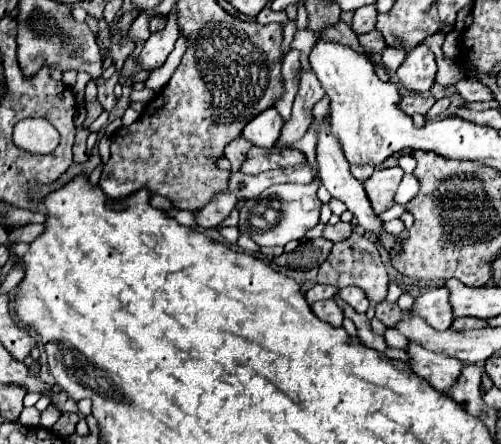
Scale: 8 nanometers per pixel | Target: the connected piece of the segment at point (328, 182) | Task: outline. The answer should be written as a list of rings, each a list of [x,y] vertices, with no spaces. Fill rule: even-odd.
[[[323,118],[319,122],[319,128],[317,128],[317,166],[319,166],[319,178],[321,178],[321,184],[329,190],[329,194],[337,200],[341,200],[347,210],[357,218],[359,226],[365,228],[367,232],[373,232],[379,236],[379,240],[383,242],[383,246],[387,250],[391,250],[391,244],[395,244],[395,236],[393,234],[383,234],[381,232],[381,220],[377,218],[377,214],[373,212],[369,200],[367,200],[367,194],[365,194],[365,188],[359,180],[355,180],[349,172],[349,162],[345,160],[343,156],[343,148],[339,144],[339,140],[331,134],[331,126],[329,126],[329,120]]]

